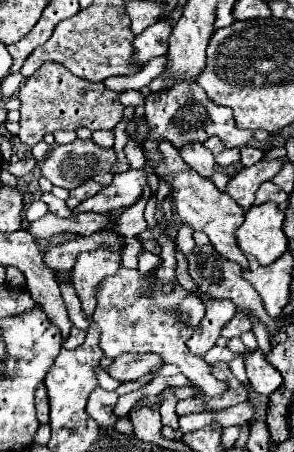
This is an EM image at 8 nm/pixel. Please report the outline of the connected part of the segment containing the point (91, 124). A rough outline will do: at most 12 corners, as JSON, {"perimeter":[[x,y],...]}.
{"perimeter":[[43,63],[23,87],[21,143],[113,129],[119,93]]}

